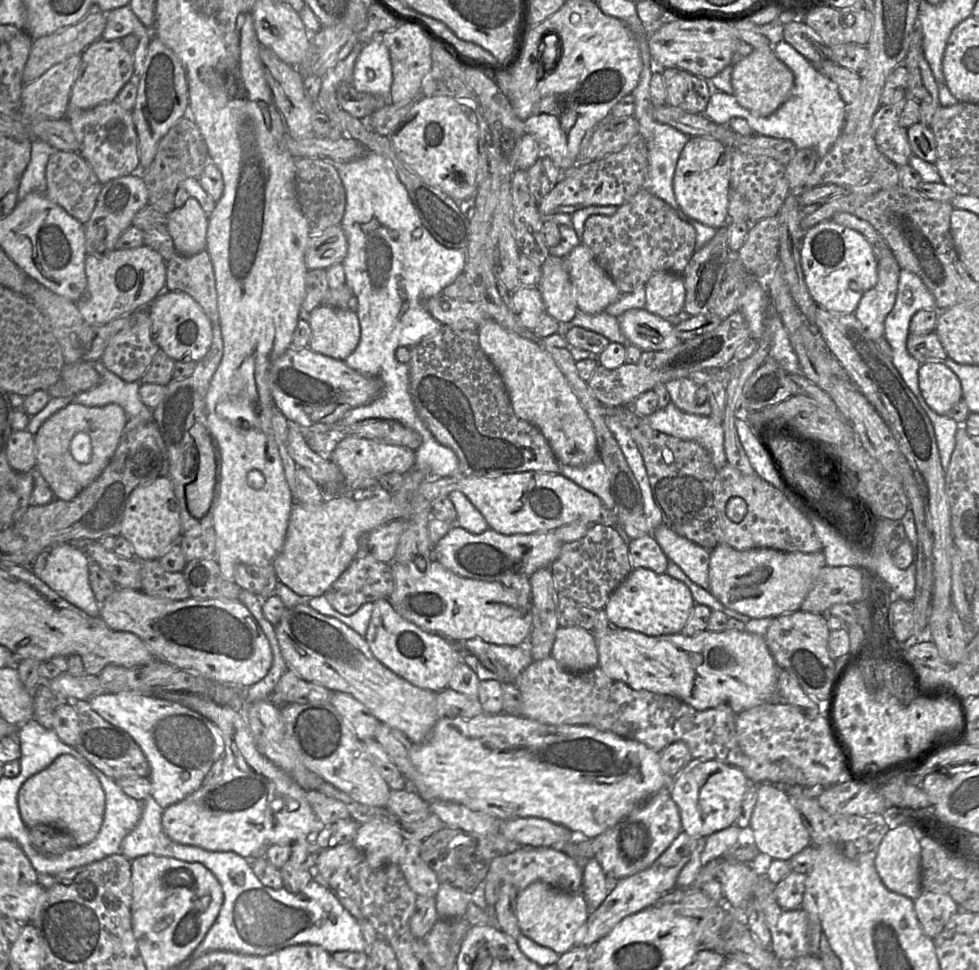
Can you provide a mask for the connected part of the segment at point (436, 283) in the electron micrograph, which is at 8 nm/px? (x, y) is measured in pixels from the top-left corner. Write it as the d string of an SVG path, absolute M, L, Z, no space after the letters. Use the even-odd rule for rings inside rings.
M368 151L361 158L349 162L332 162L337 169L346 192L346 204L340 222L348 242L348 249L342 265L345 283L357 297L356 314L360 324L360 340L356 349L344 363L356 372L376 378L382 384L381 394L371 403L348 411L343 418L347 424L367 419L395 420L416 431L421 437L421 445L415 450L414 469L429 477L452 477L462 475L455 453L439 444L419 418L406 382L406 363L395 359L398 347L413 347L436 333L442 324L425 307L425 301L450 285L464 270L466 249L450 249L439 244L423 226L421 219L409 197L408 191L399 179L391 163L383 156Z

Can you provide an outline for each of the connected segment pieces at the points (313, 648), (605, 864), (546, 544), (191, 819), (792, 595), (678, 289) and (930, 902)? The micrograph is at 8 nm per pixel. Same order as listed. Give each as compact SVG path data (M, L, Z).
M308 603L285 609L276 626L276 636L288 670L332 692L351 695L366 706L380 723L402 731L413 744L423 742L439 720L435 692L418 688L393 673L373 656L365 638L339 620L317 612Z
M670 786L665 787L648 798L641 806L634 809L617 824L591 839L595 859L609 879L618 881L649 868L671 845L681 830L679 809L671 797Z
M453 525L449 532L433 546L433 557L442 566L459 576L488 582L502 582L510 575L530 577L537 570L550 567L559 556L562 544L553 531L503 535L488 528L483 533L473 534L458 525Z
M165 692L159 693L157 697L179 703L200 713L220 729L224 739L223 770L219 779L213 784L202 785L185 799L164 810L162 827L170 839L179 844L196 846L209 851L235 852L252 860L264 856L274 845L292 845L312 837L320 823L306 799L306 790L259 750L243 713L221 706L206 695Z
M719 544L711 550L709 592L725 607L751 619L775 618L800 610L820 570L827 566L822 552L782 552L769 548L736 550Z
M658 271L651 275L645 285L645 309L666 320L680 315L686 299L682 275Z
M922 891L913 903L917 920L931 939L935 938L949 919L959 911L959 905L946 894Z

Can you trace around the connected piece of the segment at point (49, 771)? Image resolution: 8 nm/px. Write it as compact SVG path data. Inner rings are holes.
M72 755L58 756L47 768L29 777L18 792L18 807L30 828L47 825L71 834L77 846L91 842L104 819L106 798L103 787L90 767Z

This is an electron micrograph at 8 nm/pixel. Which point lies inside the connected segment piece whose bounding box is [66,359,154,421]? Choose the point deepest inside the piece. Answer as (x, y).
(111, 389)

